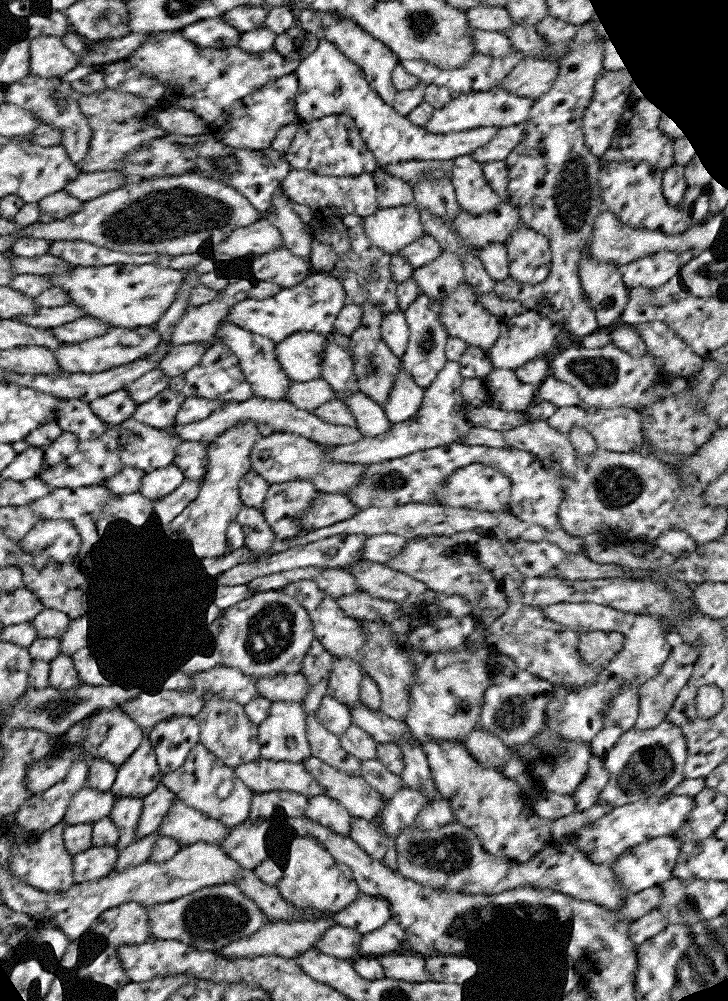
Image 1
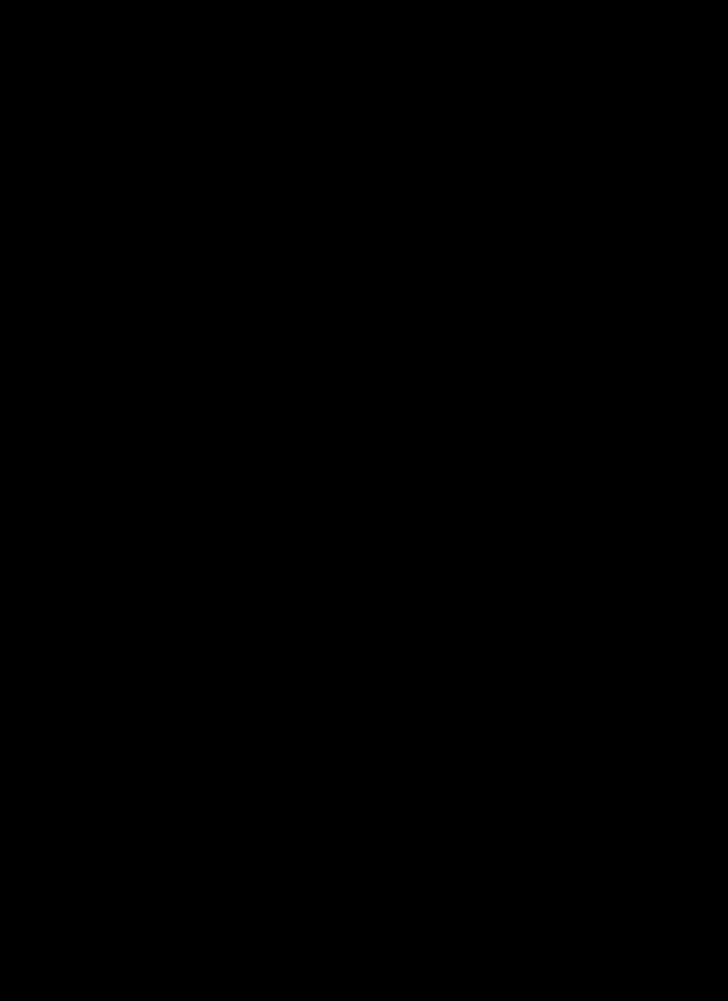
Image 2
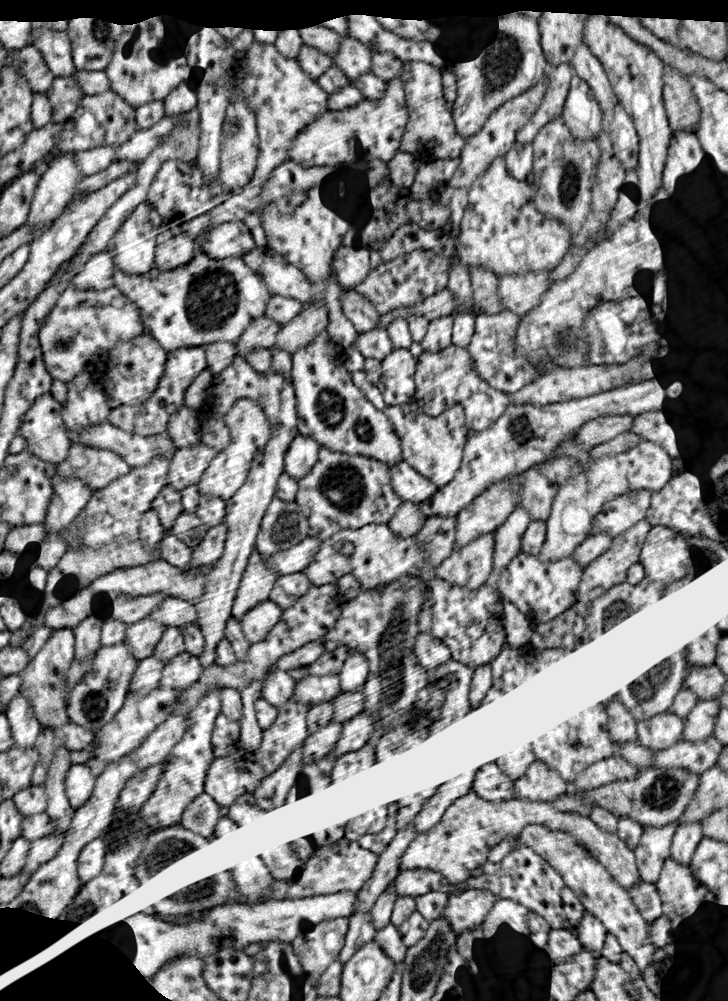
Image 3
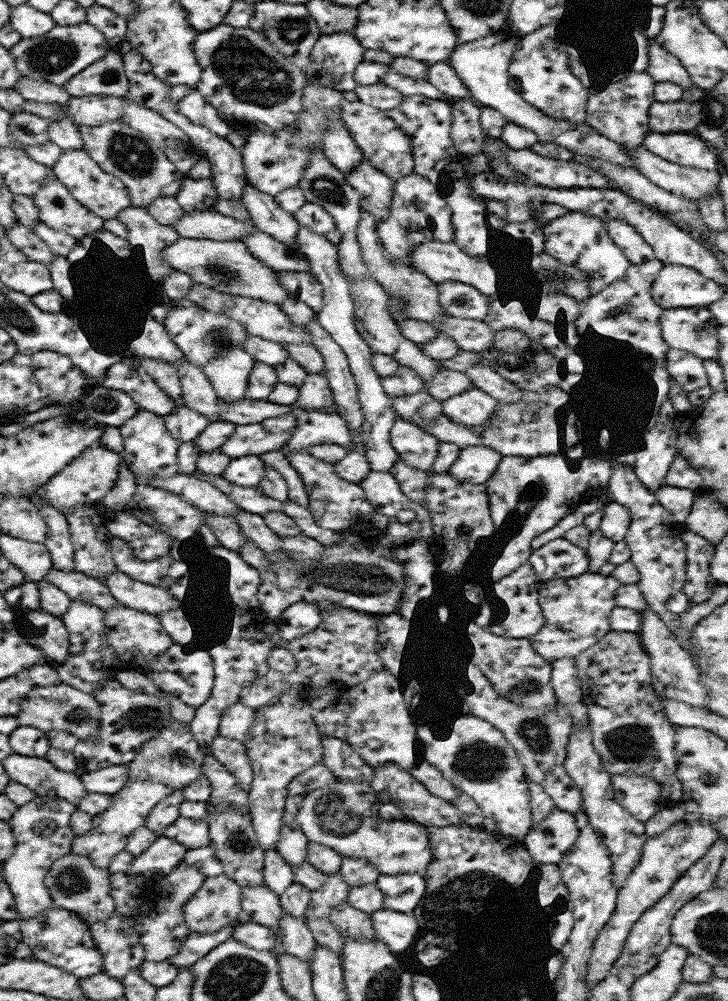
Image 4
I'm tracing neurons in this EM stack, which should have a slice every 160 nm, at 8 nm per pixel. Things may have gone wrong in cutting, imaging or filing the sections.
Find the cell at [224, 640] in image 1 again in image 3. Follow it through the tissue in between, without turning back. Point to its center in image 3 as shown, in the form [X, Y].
[568, 732]

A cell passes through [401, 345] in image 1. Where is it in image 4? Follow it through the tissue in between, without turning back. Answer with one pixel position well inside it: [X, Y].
[476, 464]

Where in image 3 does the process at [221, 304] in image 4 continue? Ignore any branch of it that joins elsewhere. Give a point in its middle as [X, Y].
[91, 704]

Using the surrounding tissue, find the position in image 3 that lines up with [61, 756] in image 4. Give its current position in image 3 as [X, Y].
[562, 943]

